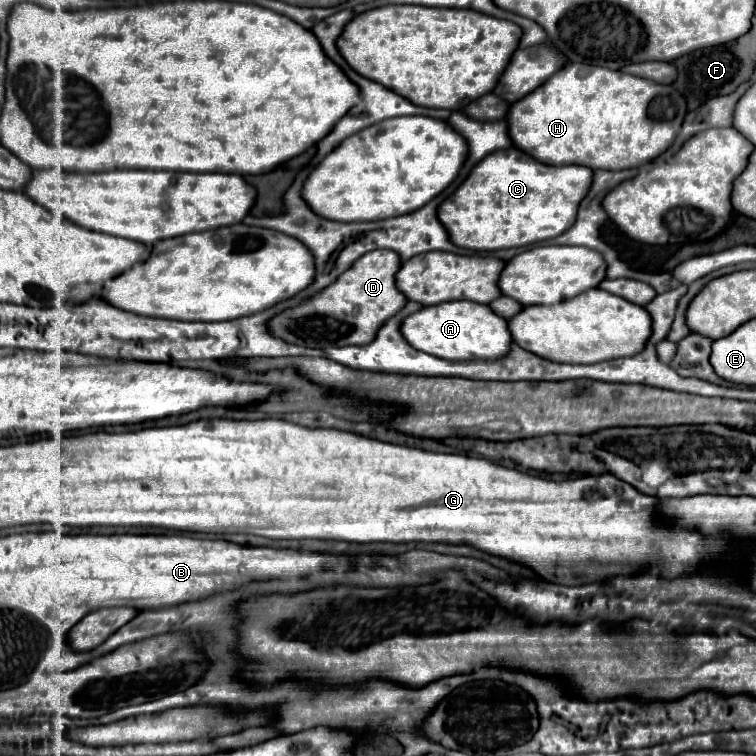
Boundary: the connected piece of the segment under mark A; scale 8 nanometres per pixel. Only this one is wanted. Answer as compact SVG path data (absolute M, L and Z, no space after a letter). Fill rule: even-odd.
M464 300L422 308L420 312L414 312L408 318L404 318L400 330L404 338L412 342L412 346L418 348L420 352L428 352L436 358L454 362L476 358L500 358L508 354L508 346L512 346L514 342L506 318L492 314L490 306L480 306Z

